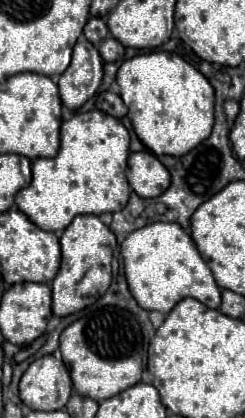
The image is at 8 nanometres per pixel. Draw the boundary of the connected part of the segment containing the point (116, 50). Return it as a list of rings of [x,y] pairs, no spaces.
[[[107,38],[99,44],[99,54],[103,56],[105,62],[115,62],[115,60],[121,60],[123,54],[125,54],[125,48],[121,42],[117,42],[115,38]]]

